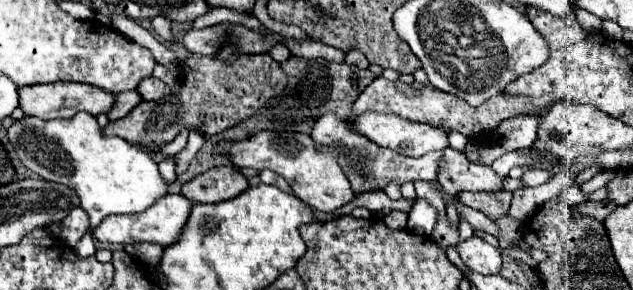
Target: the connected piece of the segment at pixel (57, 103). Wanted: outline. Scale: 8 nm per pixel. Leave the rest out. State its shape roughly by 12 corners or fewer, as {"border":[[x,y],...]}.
{"border":[[76,82],[18,88],[26,116],[104,114],[114,94]]}

